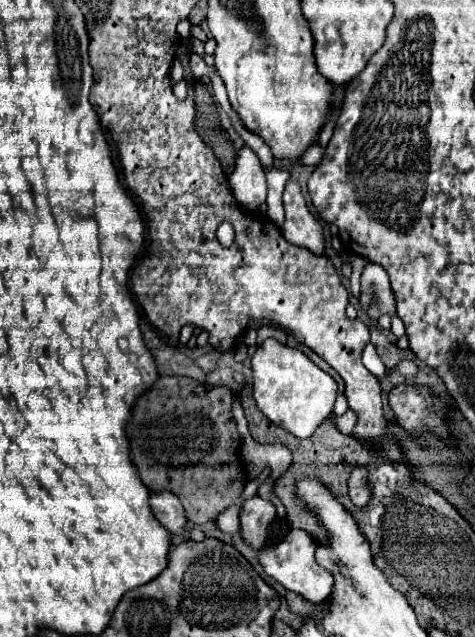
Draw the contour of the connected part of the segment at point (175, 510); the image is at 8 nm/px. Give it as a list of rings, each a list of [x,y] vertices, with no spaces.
[[[168,491],[156,495],[152,493],[152,511],[156,515],[156,519],[160,519],[160,523],[164,523],[164,527],[174,533],[174,535],[184,535],[186,533],[186,523],[188,523],[188,517],[186,517],[186,511],[180,503],[180,499]]]

